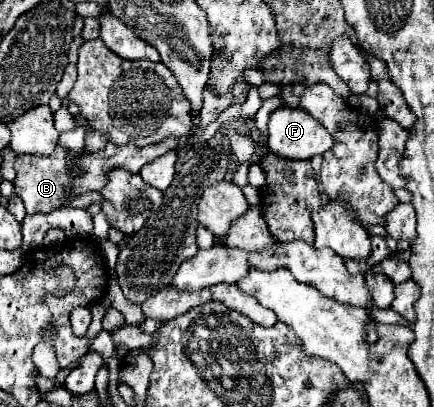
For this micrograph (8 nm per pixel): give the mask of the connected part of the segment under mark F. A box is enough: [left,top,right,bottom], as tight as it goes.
[268,106,334,160]

